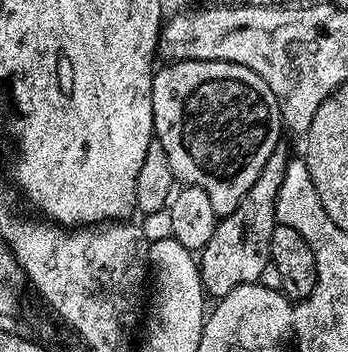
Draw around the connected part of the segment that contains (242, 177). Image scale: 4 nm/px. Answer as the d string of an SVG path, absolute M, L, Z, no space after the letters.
M175 60L163 63L155 71L150 93L152 94L154 135L160 142L160 146L164 146L164 150L168 153L168 158L172 162L172 174L175 181L191 188L204 190L208 194L208 202L212 202L212 210L215 217L226 216L226 208L231 208L234 212L236 206L244 198L244 194L248 194L252 182L256 182L256 178L260 178L260 170L264 170L264 162L268 162L268 158L279 148L281 140L278 139L281 138L282 132L284 133L278 99L276 94L272 94L272 90L268 90L268 82L264 82L264 78L260 78L260 74L248 70L248 66L240 66L232 62L220 62L219 60Z

